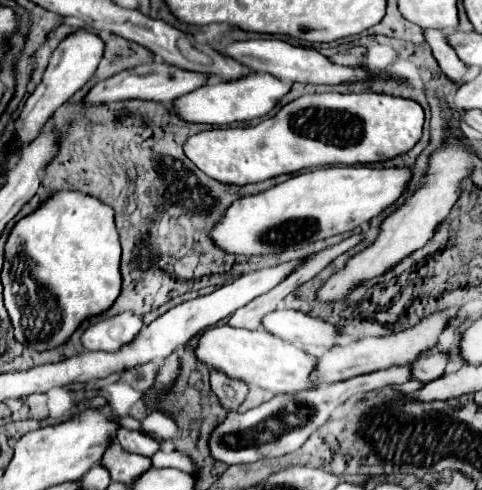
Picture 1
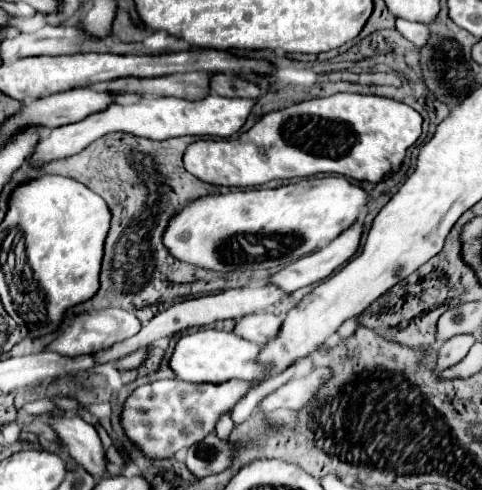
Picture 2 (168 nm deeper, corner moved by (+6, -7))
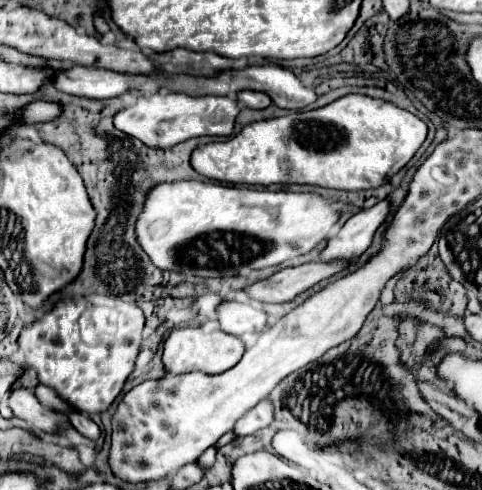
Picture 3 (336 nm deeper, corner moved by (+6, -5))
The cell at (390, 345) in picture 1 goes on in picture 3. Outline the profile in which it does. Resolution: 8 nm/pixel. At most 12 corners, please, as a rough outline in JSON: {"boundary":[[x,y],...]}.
{"boundary":[[267,397],[235,425],[237,435],[251,435],[273,421],[273,401]]}

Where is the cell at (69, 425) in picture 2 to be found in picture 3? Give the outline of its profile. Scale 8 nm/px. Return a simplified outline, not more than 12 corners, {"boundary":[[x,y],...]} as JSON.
{"boundary":[[27,389],[9,407],[35,431],[57,433],[69,419],[43,407]]}

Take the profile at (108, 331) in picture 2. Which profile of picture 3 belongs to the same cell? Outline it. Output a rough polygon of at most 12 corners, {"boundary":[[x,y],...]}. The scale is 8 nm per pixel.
{"boundary":[[59,301],[21,331],[25,363],[81,413],[121,393],[143,311]]}

